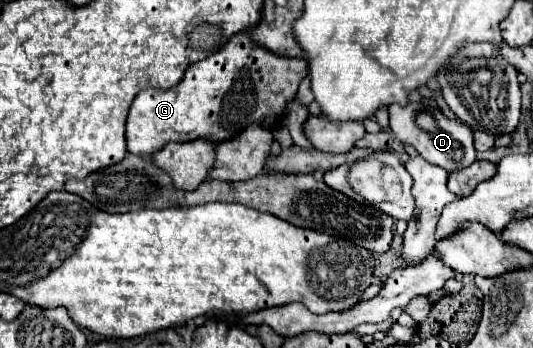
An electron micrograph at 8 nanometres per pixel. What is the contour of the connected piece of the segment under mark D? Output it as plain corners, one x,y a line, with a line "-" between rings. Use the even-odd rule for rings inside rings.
423,99
423,103
409,103
409,105
399,105
393,103
389,105
389,121
391,121
391,131
397,135
397,139
411,143
419,155
425,155
425,159
429,159
431,163
451,171
459,171
469,167
475,161
475,149
473,149
473,131
463,125
457,119
447,119
437,107
427,105
427,99
-
419,111
431,111
431,123
419,125
417,115

